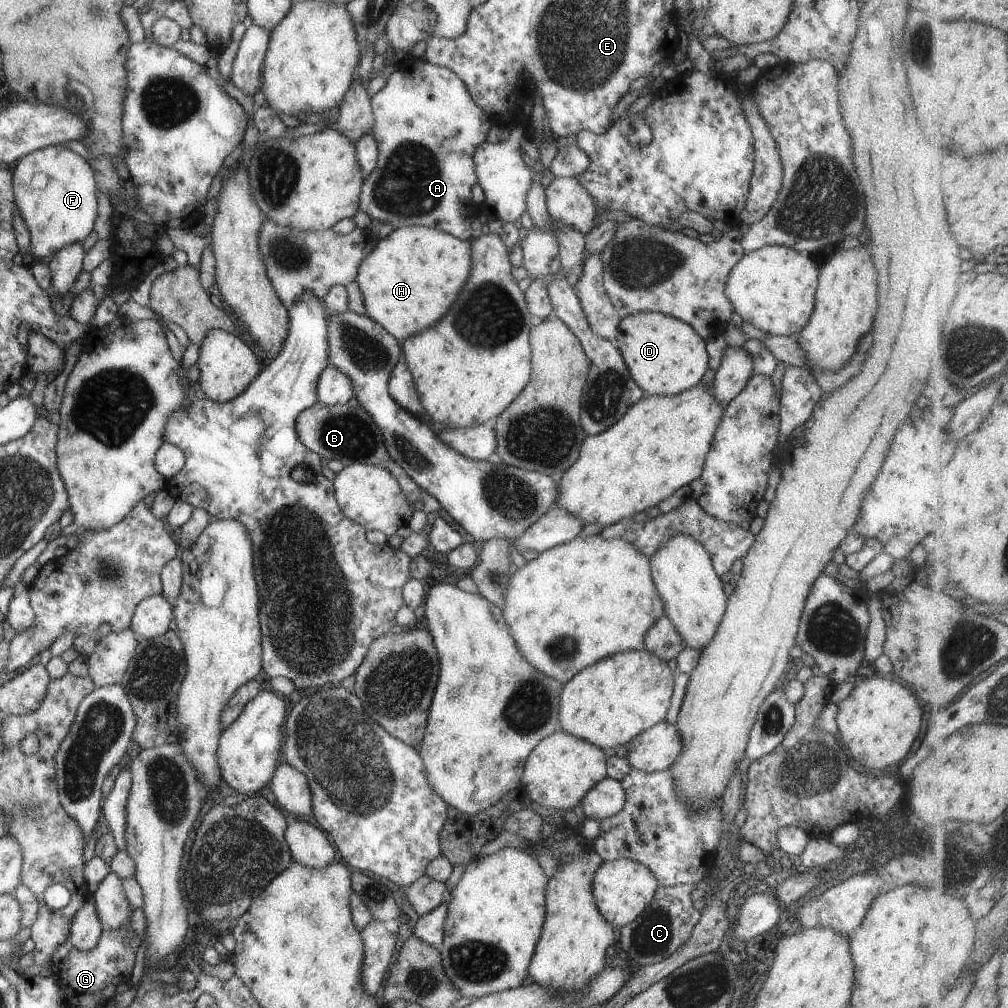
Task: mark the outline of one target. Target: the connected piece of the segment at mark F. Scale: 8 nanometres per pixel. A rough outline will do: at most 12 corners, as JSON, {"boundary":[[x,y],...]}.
{"boundary":[[61,145],[13,172],[41,259],[82,243],[97,216],[89,164]]}

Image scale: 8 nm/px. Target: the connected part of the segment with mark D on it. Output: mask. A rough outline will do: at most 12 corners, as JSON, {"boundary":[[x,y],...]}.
{"boundary":[[639,312],[615,348],[645,395],[672,396],[708,368],[681,320]]}

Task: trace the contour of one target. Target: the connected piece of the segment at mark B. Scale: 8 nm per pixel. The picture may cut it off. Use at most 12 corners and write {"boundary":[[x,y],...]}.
{"boundary":[[348,402],[300,411],[300,444],[323,463],[385,468],[413,511],[435,498],[387,454],[369,414]]}

